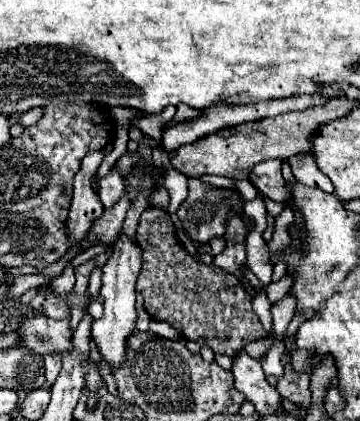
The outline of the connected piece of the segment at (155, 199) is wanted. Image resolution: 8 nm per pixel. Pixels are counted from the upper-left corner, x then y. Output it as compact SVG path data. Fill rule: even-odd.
M159 186L157 192L153 192L153 194L149 196L149 204L159 206L159 208L167 208L167 206L169 206L169 194L167 194L167 190Z

